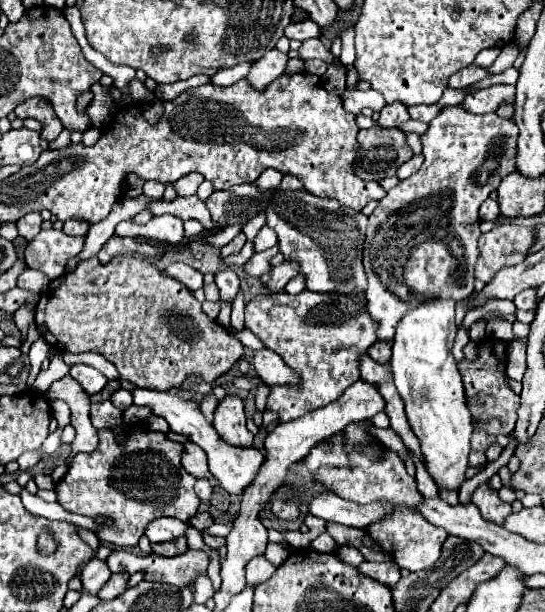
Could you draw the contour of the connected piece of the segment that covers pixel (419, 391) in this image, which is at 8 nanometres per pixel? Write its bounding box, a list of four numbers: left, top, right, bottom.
[391,300,471,488]

